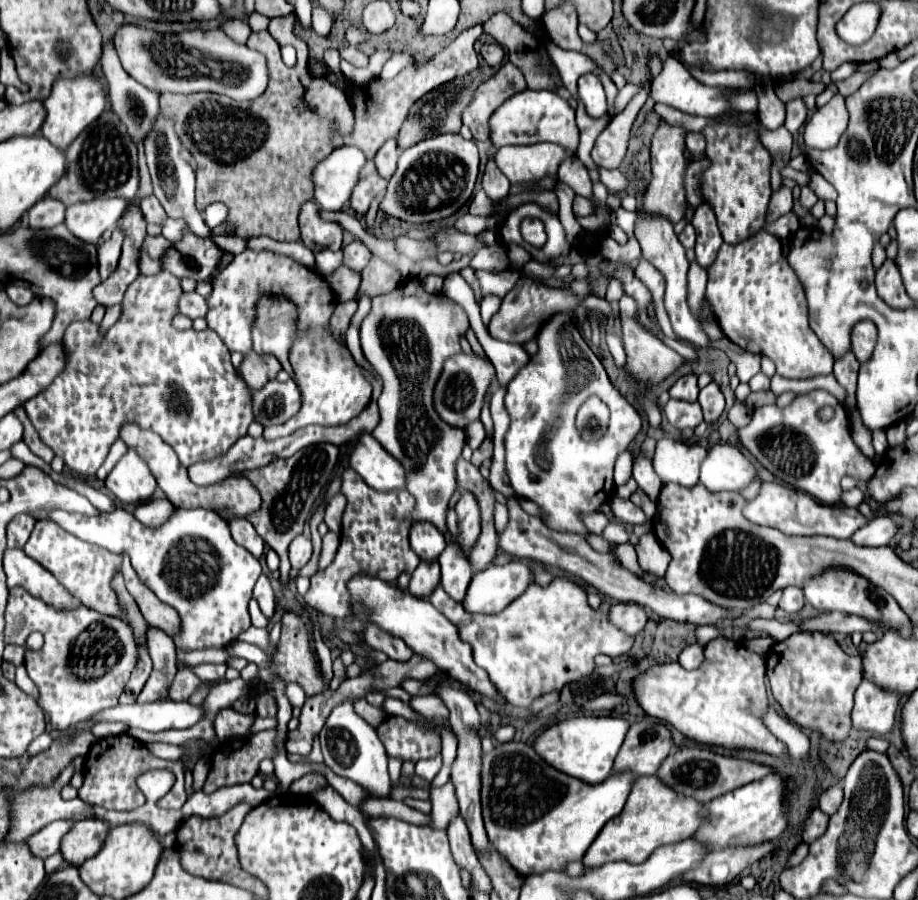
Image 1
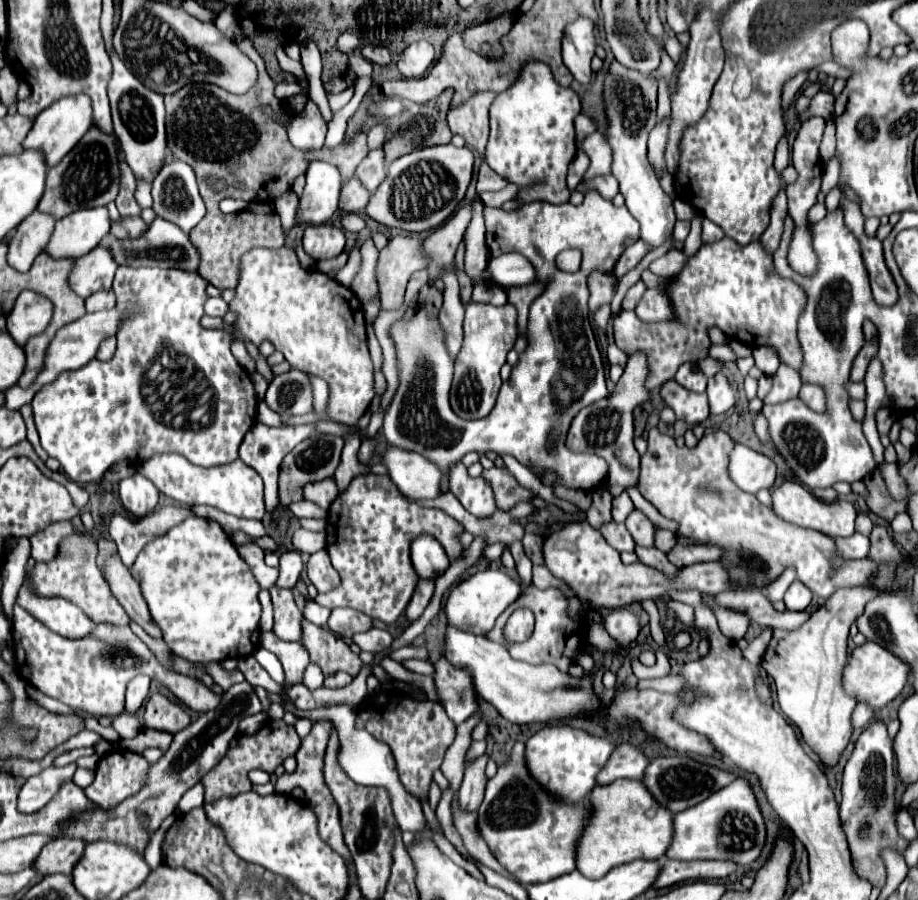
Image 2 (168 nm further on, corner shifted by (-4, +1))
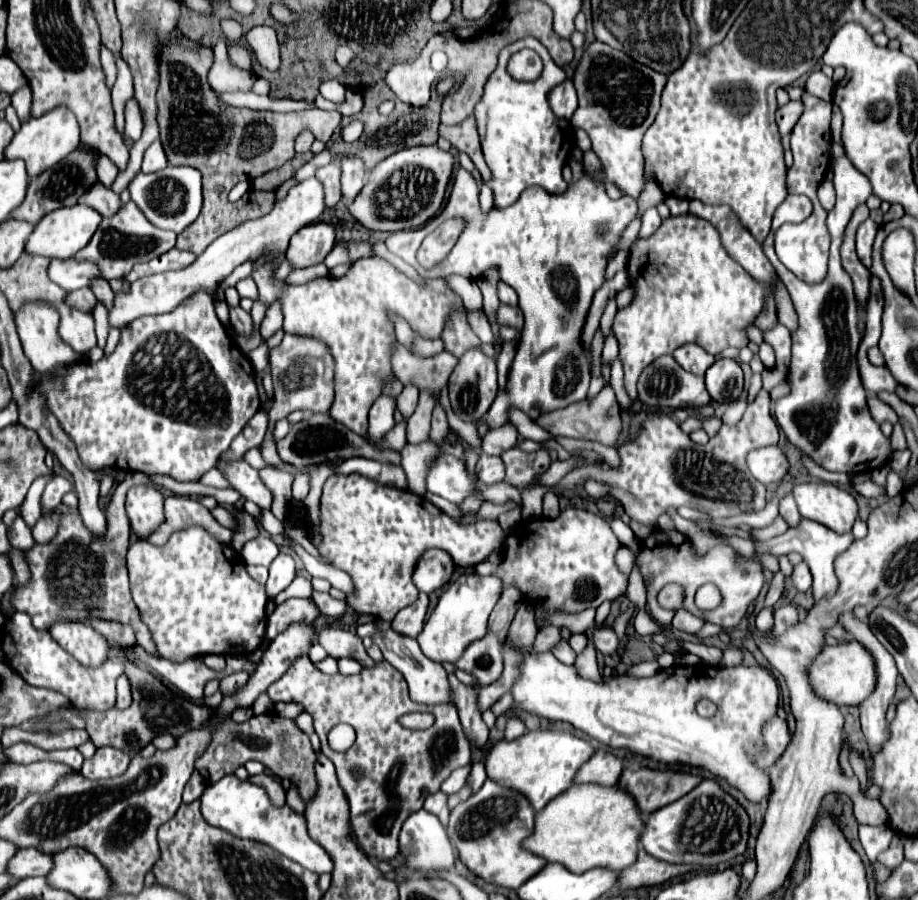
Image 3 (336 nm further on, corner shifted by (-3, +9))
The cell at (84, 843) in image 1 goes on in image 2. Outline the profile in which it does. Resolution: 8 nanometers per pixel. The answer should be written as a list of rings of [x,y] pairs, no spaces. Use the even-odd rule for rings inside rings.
[[[69,836],[55,838],[39,854],[39,860],[35,862],[35,868],[43,876],[57,874],[57,872],[71,874],[75,864],[81,860],[81,856],[85,852],[85,846],[87,846],[87,842],[81,840],[81,838],[69,838]]]

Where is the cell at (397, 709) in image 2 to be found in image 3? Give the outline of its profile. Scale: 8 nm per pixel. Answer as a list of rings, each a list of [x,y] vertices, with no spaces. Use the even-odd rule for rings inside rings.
[[[302,656],[288,668],[288,672],[280,680],[270,684],[270,688],[266,692],[274,702],[294,700],[294,702],[304,704],[306,712],[314,718],[314,728],[316,728],[316,734],[322,742],[322,752],[336,766],[338,782],[340,782],[342,790],[346,792],[346,798],[350,804],[350,824],[356,832],[358,844],[368,856],[374,856],[378,860],[390,860],[398,854],[398,832],[400,832],[402,822],[414,810],[422,808],[428,794],[438,792],[442,780],[446,780],[452,770],[456,770],[460,766],[468,766],[472,760],[472,746],[470,746],[470,740],[460,724],[456,706],[454,704],[436,704],[436,706],[414,704],[406,692],[404,676],[386,660],[376,662],[372,668],[362,668],[362,672],[356,676],[342,676],[342,674],[326,676],[312,666],[308,656]],[[406,712],[430,712],[436,716],[436,722],[428,730],[422,730],[422,732],[406,730],[404,726],[398,724],[398,718]],[[340,722],[350,724],[356,730],[356,742],[344,754],[334,752],[326,740],[328,732]],[[352,766],[362,768],[362,778],[350,776]]]

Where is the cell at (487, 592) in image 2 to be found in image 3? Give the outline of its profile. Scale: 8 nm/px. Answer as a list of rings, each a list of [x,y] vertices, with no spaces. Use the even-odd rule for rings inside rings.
[[[476,574],[460,576],[454,584],[448,586],[448,590],[442,592],[438,606],[434,608],[434,612],[424,624],[424,630],[416,638],[420,650],[438,664],[444,662],[454,664],[470,642],[486,634],[488,616],[500,598],[500,590],[502,590],[502,582],[496,576],[476,576]]]

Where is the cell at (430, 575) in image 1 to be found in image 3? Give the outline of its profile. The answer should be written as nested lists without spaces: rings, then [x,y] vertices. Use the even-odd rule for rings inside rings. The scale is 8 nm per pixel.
[[[420,594],[418,600],[410,606],[406,606],[404,610],[400,610],[396,614],[396,618],[392,620],[392,630],[408,636],[408,638],[416,638],[424,626],[424,616],[426,616],[426,608],[428,608],[428,596]]]

